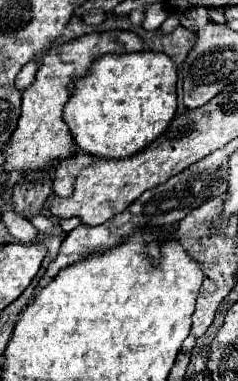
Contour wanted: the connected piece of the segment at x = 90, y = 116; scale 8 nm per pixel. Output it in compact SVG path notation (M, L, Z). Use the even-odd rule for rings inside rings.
M141 51L131 55L105 55L97 61L87 77L75 85L75 93L65 105L65 119L75 143L89 155L101 159L125 159L141 153L171 123L177 109L177 67L165 53Z

